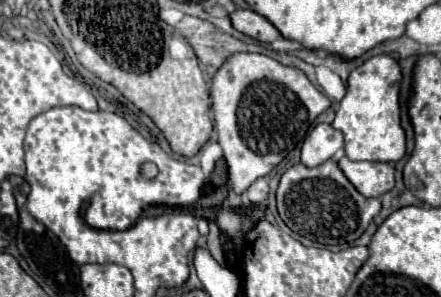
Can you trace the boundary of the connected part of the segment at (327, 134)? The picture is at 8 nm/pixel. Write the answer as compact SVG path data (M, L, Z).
M318 124L302 144L302 164L320 166L344 146L344 136L330 124Z

